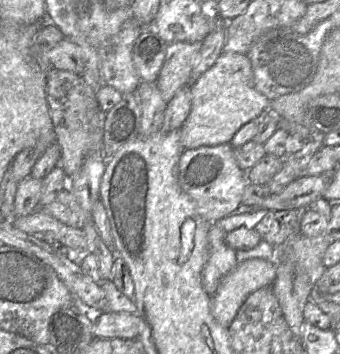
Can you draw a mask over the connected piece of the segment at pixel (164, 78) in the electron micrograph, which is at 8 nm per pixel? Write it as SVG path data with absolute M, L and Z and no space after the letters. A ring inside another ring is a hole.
M174 42L167 44L166 57L156 80L165 103L182 87L191 84L191 72L200 52L202 42Z

